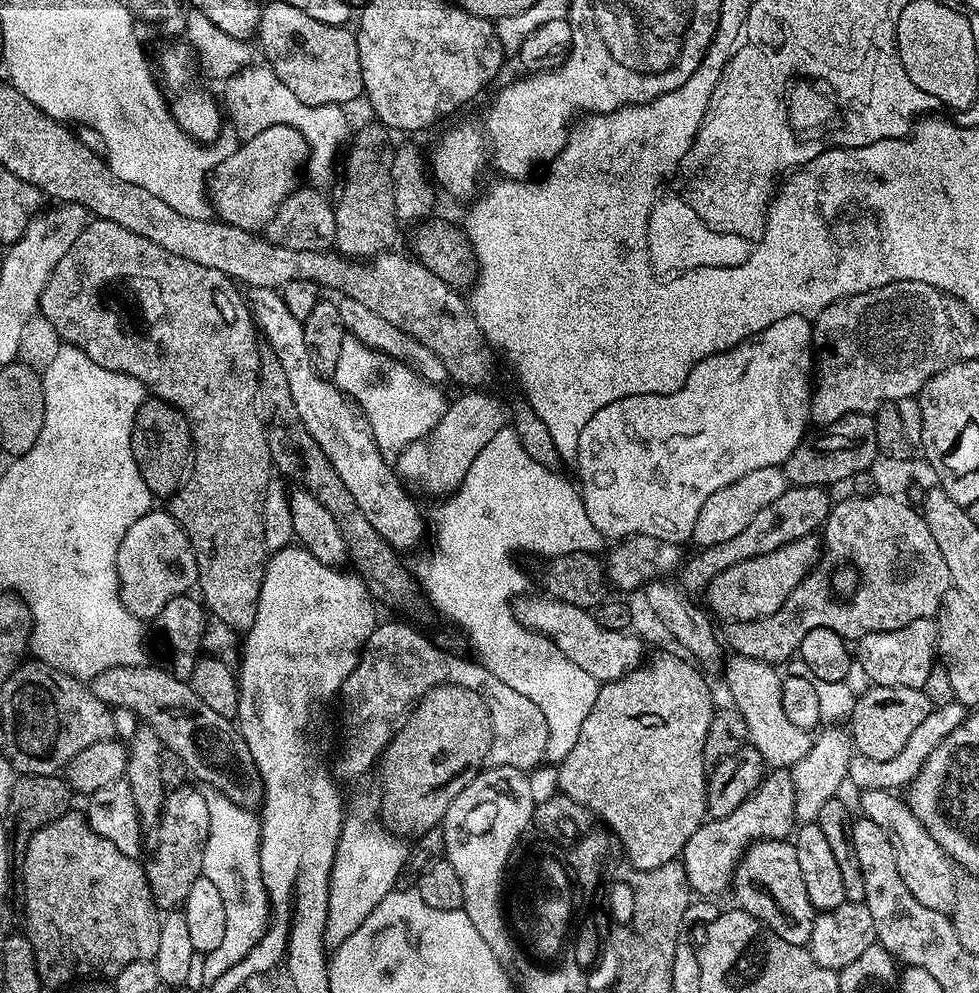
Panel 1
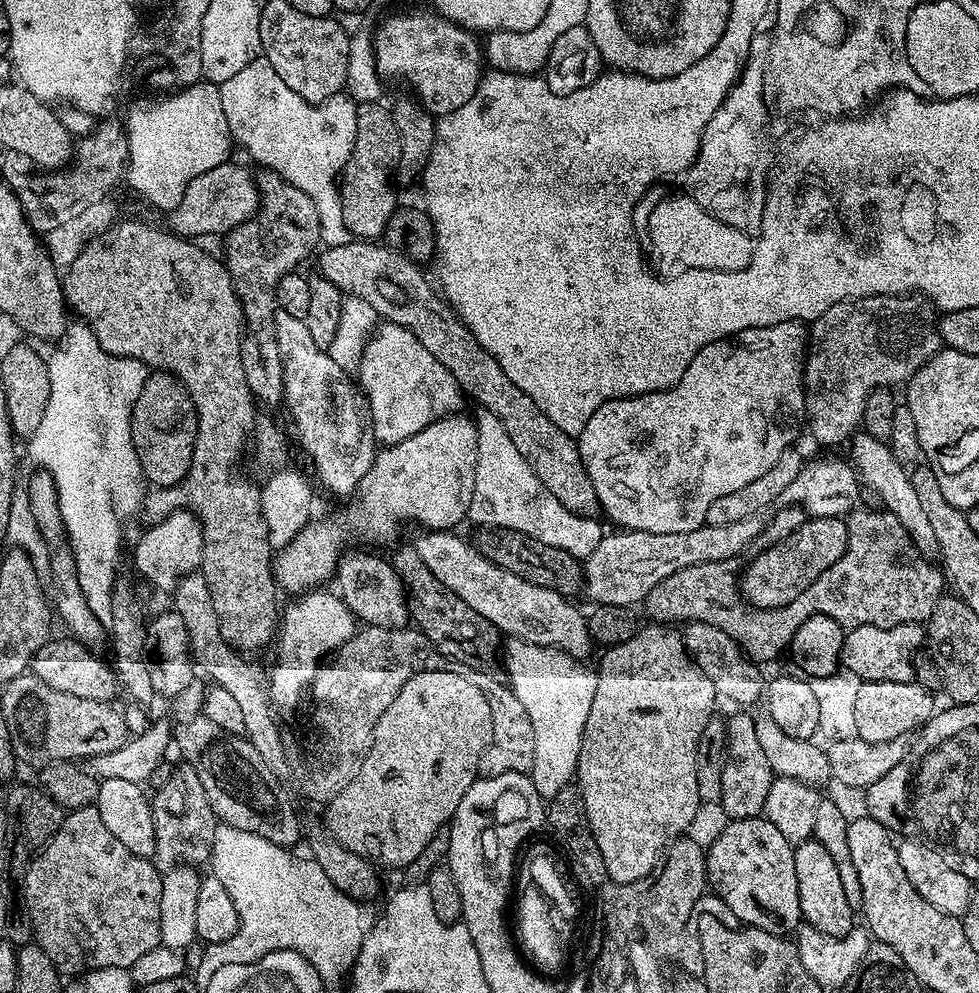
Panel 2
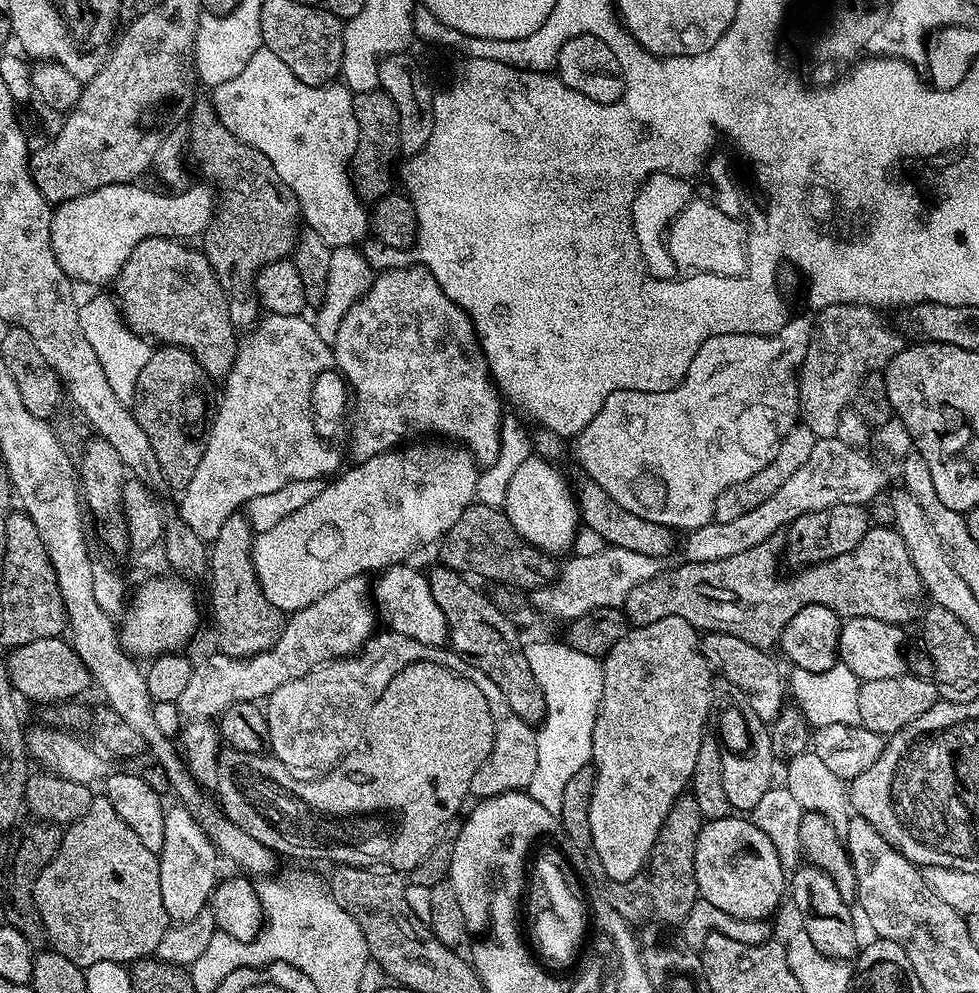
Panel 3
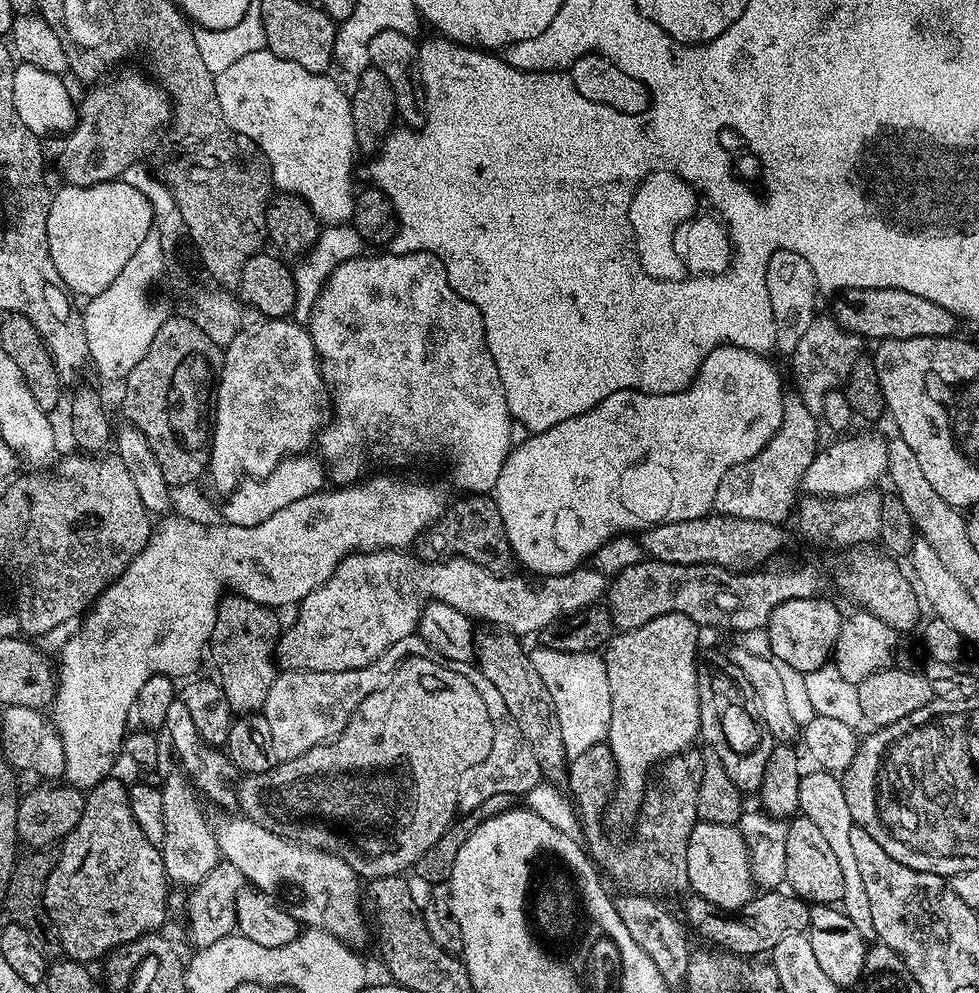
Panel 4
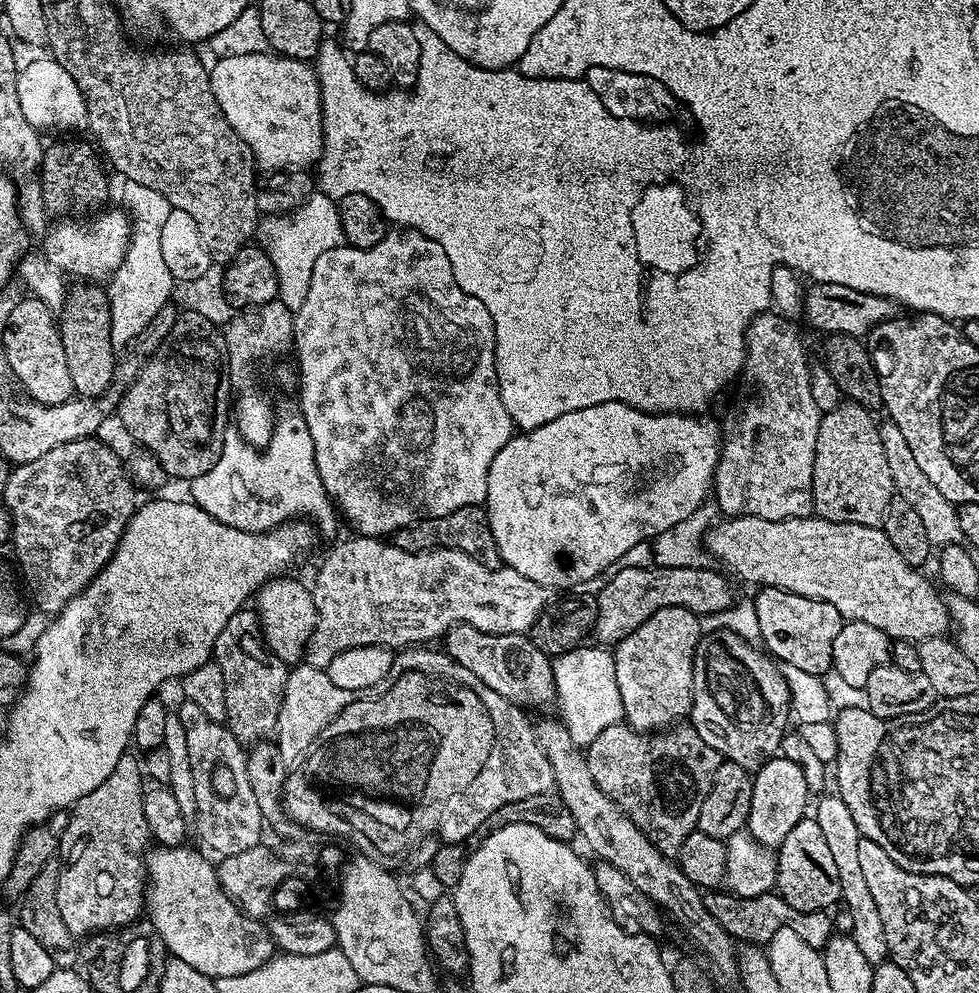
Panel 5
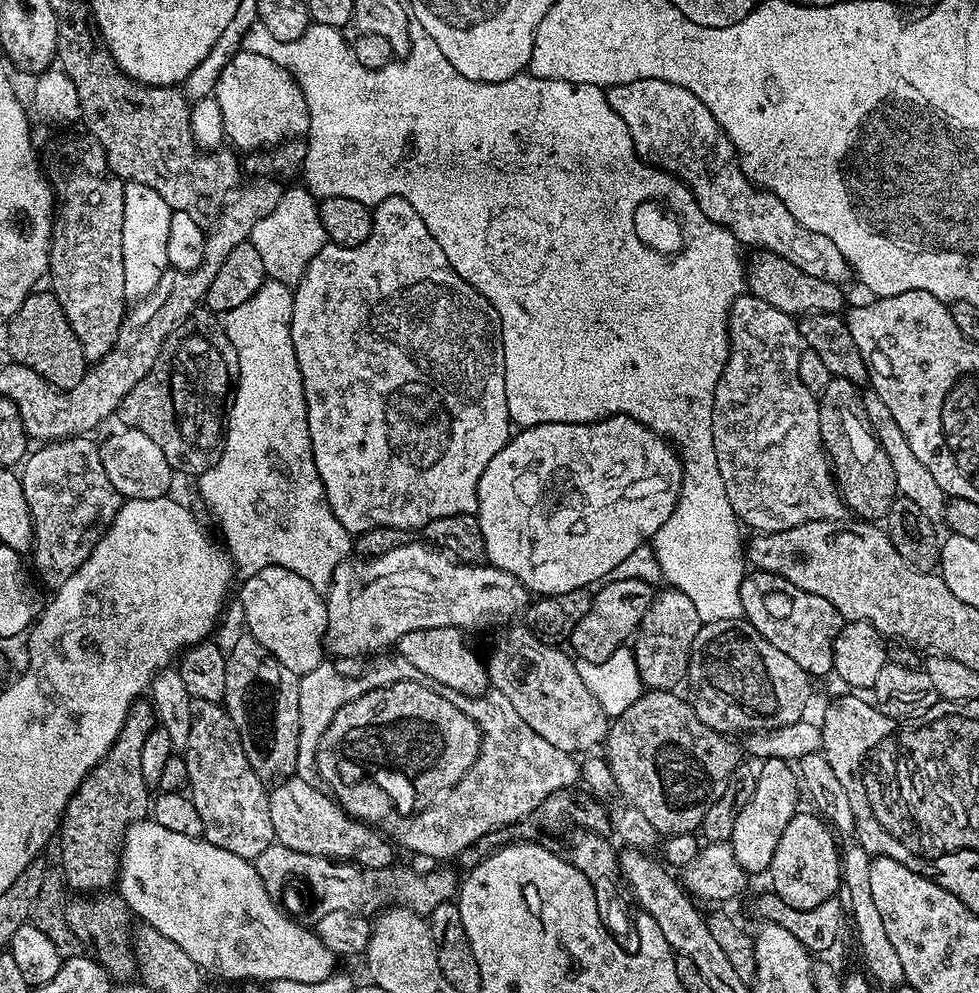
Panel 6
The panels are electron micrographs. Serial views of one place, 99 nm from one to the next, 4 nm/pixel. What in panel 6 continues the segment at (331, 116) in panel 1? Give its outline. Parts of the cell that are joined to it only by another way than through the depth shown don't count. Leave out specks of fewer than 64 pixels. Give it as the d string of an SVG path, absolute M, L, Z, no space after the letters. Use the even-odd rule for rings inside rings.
M243 50L234 54L217 80L214 97L222 114L225 137L232 139L237 149L268 150L308 135L308 107L298 82L259 54Z

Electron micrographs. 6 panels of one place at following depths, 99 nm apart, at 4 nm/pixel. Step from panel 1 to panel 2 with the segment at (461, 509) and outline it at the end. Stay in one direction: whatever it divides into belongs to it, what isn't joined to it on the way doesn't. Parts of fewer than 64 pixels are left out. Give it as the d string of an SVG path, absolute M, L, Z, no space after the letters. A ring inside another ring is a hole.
M481 411L479 415L480 420L475 421L478 450L474 498L470 498L467 519L484 524L480 526L518 530L533 536L535 540L558 546L558 550L566 550L578 558L587 558L606 535L605 529L600 529L599 519L566 510L558 498L542 494L540 479L532 473L526 458L518 454L518 446L510 442L510 434L506 434L499 418L486 411ZM509 639L503 649L502 664L505 669L508 667L507 683L520 690L516 692L516 697L522 706L526 706L530 726L534 726L532 781L540 797L550 798L558 794L558 790L569 787L576 775L582 730L594 702L596 672L588 669L587 663L574 663L571 656L558 648L543 648L514 639ZM520 688L528 688L528 692Z

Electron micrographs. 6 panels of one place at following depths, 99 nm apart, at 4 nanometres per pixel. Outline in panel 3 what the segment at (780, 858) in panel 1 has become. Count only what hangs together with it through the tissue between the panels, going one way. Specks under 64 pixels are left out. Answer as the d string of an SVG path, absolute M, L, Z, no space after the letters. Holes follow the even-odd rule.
M729 814L701 823L698 842L694 846L694 878L699 899L710 902L710 906L718 906L726 914L734 914L734 918L747 920L768 920L776 912L780 899L786 896L786 870L778 858L778 850L762 830L750 818L740 814Z

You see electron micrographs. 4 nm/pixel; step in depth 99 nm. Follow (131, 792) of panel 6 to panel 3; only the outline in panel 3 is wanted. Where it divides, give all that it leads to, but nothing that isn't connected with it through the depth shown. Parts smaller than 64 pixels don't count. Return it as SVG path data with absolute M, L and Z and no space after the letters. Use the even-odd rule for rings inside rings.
M103 794L93 795L92 801L90 802L90 810L86 810L86 814L82 814L80 820L76 820L64 828L62 846L58 850L55 858L38 874L32 893L34 894L36 909L44 923L47 943L58 954L70 958L70 962L74 962L79 968L85 970L90 966L94 966L94 962L118 962L119 964L128 966L137 960L151 957L170 927L170 921L166 914L166 906L162 906L159 855L146 850L146 846L142 846L142 842L138 842L138 834L134 834L134 830L130 830L130 826L126 826L126 822L122 822L122 818L118 818L118 812L114 810L114 806L110 806L108 797Z

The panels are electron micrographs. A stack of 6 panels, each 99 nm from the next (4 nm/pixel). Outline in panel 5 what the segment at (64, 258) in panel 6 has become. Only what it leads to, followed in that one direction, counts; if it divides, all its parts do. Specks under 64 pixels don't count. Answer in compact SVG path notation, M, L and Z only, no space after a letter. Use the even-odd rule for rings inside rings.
M60 138L57 144L48 144L40 163L40 185L44 191L44 208L49 217L64 218L75 213L75 208L99 209L107 205L108 176L104 173L102 156L91 143L78 138ZM76 282L73 284L73 288L71 285L71 287L67 289L64 297L64 303L62 305L62 319L59 321L62 350L66 350L66 366L70 370L70 382L74 382L75 395L80 398L99 398L109 391L108 387L113 387L114 377L118 371L118 359L116 360L116 356L118 356L118 349L116 349L114 342L112 341L112 318L110 316L110 306L108 305L108 294L107 291L105 291L105 289L96 282Z

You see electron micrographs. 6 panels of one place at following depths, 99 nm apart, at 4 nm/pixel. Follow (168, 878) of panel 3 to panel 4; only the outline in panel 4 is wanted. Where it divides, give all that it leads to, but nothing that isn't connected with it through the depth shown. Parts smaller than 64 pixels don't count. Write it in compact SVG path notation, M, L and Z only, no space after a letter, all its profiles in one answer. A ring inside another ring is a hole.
M165 775L160 793L162 794L162 814L166 821L166 838L162 845L166 874L173 885L198 885L222 860L220 847L212 833L211 823L206 816L204 818L196 802L198 796L188 776Z

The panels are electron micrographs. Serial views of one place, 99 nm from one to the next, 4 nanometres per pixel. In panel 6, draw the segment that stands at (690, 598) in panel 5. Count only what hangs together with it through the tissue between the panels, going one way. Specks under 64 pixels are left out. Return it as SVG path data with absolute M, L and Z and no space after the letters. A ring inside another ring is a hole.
M626 578L625 581L599 585L590 602L590 610L586 610L586 614L578 622L578 626L574 626L570 637L571 655L576 660L606 662L606 658L610 658L610 654L614 654L614 650L625 647L627 640L624 639L627 636L629 639L639 628L653 595L653 585L638 578Z

